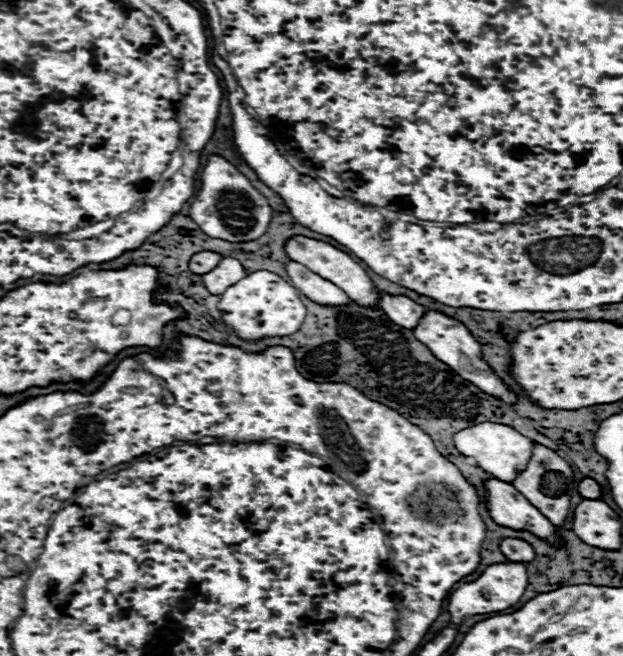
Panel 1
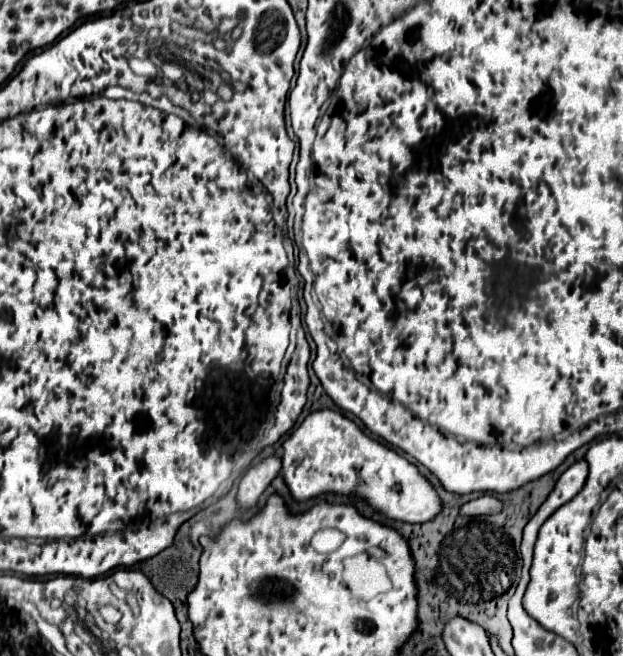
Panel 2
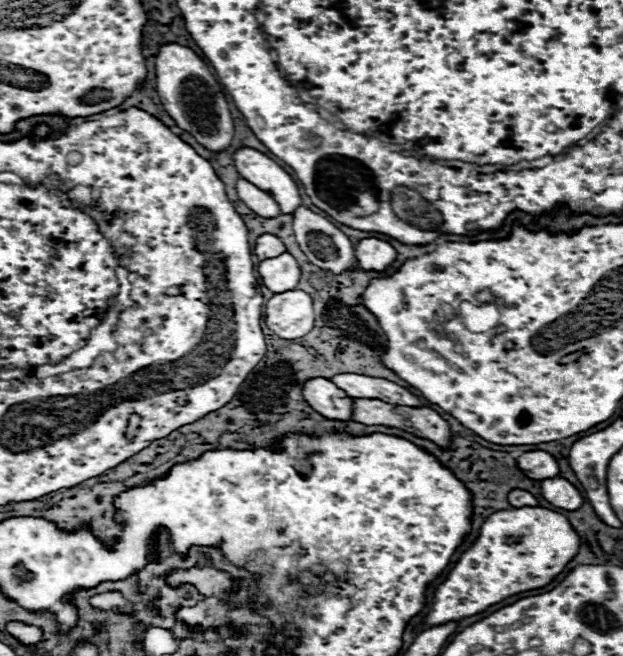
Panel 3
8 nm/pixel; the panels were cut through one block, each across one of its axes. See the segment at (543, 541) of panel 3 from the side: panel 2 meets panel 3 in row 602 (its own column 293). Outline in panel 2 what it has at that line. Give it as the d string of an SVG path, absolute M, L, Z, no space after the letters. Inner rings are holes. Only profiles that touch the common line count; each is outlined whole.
M316 410L306 416L306 420L288 436L282 444L282 476L288 484L294 500L302 502L314 498L318 494L334 492L334 494L360 494L364 496L376 512L402 522L430 522L442 512L442 500L434 486L418 472L418 468L408 462L404 456L396 454L392 448L380 444L378 440L368 438L352 420L334 410Z

